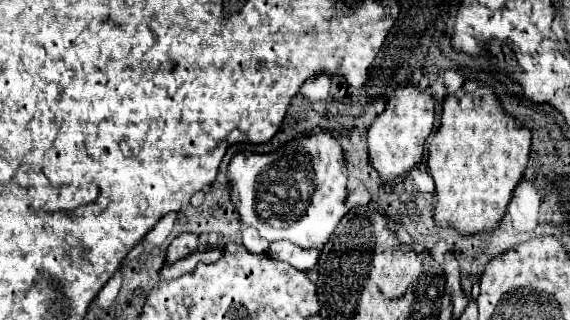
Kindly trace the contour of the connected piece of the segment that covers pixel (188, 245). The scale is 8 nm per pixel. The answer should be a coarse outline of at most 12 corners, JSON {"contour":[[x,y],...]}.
{"contour":[[181,233],[165,253],[165,265],[171,265],[199,245],[199,237]]}

